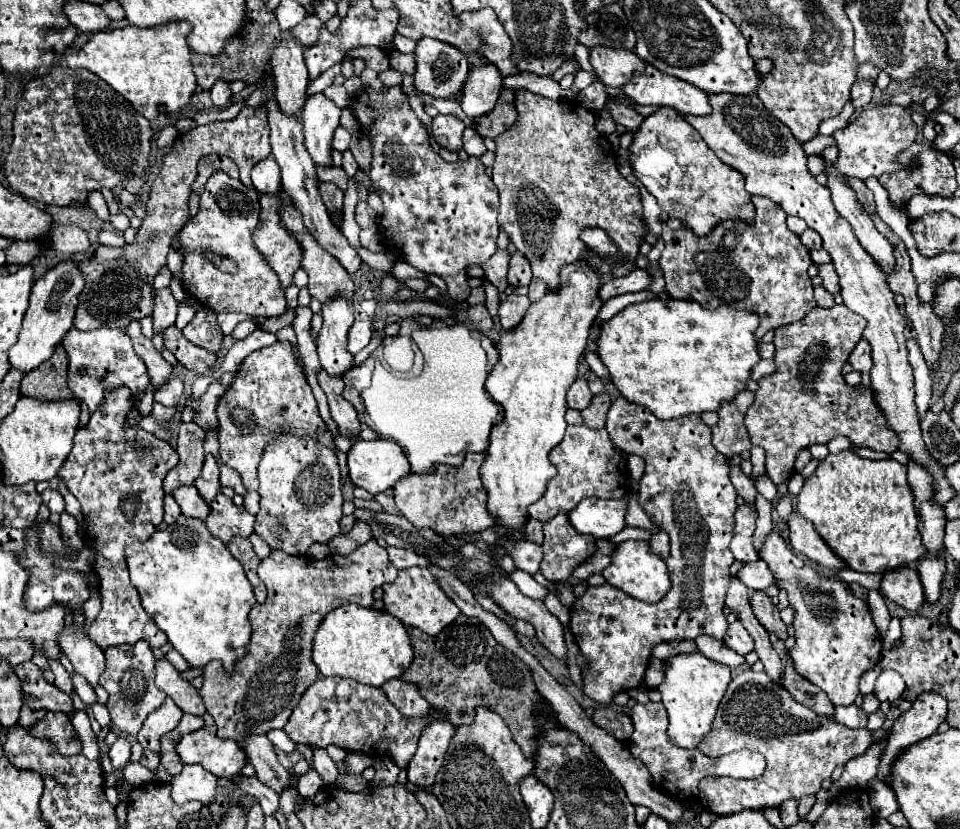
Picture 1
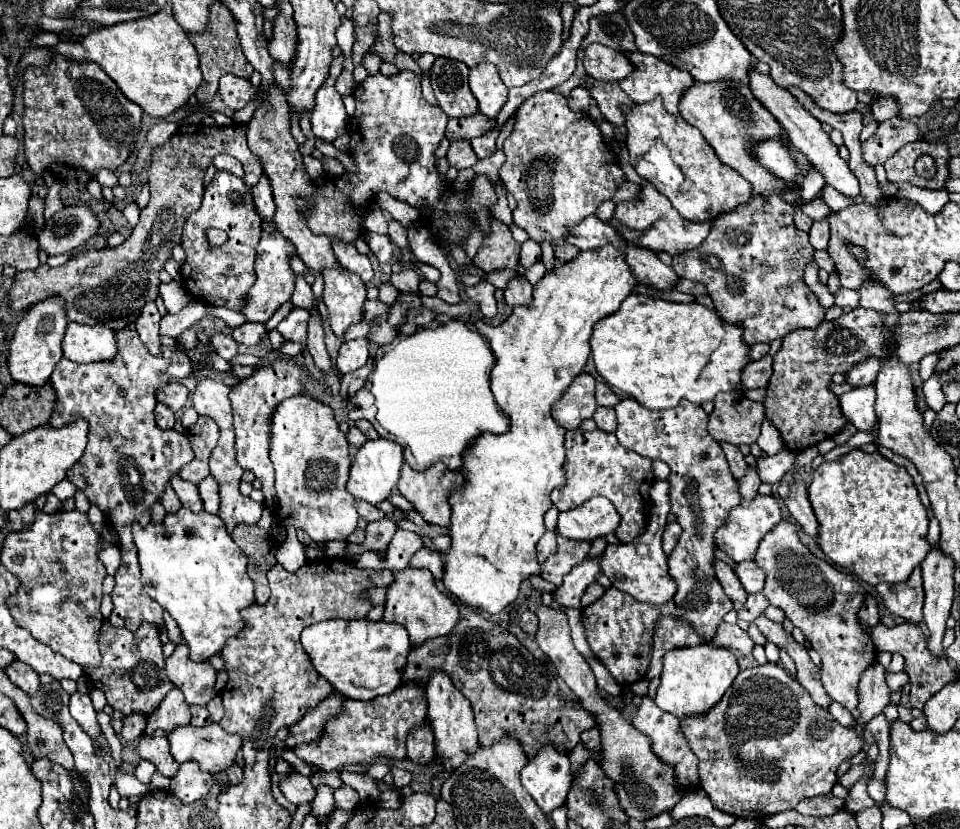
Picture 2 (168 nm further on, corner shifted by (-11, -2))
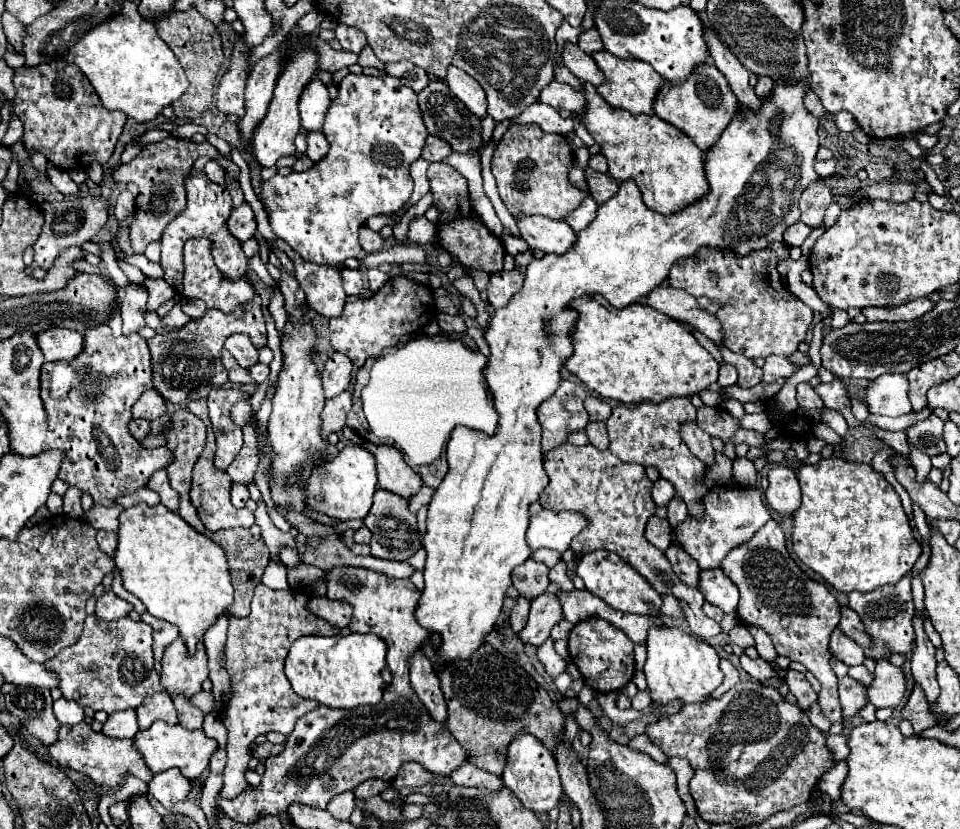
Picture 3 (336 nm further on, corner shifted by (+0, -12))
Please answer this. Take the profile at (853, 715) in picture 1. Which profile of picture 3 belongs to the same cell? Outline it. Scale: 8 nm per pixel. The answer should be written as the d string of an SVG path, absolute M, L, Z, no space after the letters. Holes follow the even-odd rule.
M813 704L809 710L807 710L807 716L809 716L809 720L823 732L823 734L827 734L829 732L829 728L831 728L831 722L827 720L827 716L821 712L821 708L819 708L819 704Z

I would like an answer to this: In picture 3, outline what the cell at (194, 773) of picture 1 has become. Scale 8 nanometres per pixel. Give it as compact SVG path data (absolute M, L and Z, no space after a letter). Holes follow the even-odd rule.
M169 768L149 782L149 794L153 794L165 808L173 808L177 802L185 800L191 792L191 782L179 772L179 768Z

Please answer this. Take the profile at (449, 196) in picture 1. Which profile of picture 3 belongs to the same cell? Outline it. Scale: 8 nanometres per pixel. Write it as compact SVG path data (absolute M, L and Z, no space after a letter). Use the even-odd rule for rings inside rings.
M347 74L339 84L339 98L329 108L323 134L331 144L325 160L317 162L309 172L301 172L299 176L275 174L263 184L263 198L269 214L269 224L273 232L281 236L281 240L285 240L307 262L335 266L361 254L359 229L368 218L397 212L407 204L413 194L409 166L421 156L429 132L417 104L417 94L409 86L403 86L397 78L387 74ZM301 230L309 240L317 244L301 244Z

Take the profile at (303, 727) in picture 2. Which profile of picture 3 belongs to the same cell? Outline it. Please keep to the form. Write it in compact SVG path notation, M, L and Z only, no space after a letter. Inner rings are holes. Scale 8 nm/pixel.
M265 742L265 744L253 748L253 756L259 758L259 760L267 760L267 758L271 758L271 756L281 754L283 748L285 748L283 744L277 744L277 746L275 746L275 744L271 744L271 742Z

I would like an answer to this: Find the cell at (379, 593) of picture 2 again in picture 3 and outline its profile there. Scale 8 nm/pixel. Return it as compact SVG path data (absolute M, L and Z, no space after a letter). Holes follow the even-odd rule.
M319 596L319 598L311 598L309 600L309 610L315 612L317 616L321 616L323 620L339 626L339 628L347 628L353 616L353 608L345 602L337 602L337 600L329 600L327 596Z

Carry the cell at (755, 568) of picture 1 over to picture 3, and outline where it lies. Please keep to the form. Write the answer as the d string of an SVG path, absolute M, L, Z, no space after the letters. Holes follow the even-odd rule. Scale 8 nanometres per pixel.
M701 570L701 592L707 602L717 604L725 614L737 612L739 588L723 570Z

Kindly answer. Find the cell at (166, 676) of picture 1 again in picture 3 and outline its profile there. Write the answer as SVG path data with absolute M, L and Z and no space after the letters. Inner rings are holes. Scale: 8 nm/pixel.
M175 640L165 648L161 684L169 696L191 698L201 692L201 684L207 678L207 654L203 644L197 646L193 656L187 654L187 648L181 640Z

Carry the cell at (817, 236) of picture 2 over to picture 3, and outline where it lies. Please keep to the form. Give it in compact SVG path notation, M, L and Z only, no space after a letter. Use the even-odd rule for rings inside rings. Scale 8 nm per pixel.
M827 182L821 184L811 184L799 200L799 208L801 208L801 222L807 224L809 228L819 228L823 224L823 216L825 210L831 204L831 186Z

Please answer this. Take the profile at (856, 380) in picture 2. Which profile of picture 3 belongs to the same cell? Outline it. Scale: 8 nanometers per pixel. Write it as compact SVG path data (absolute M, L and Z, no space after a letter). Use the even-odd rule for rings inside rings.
M835 378L829 384L819 384L815 390L817 390L817 394L821 396L821 400L823 400L823 404L827 408L835 408L837 412L841 412L845 416L848 426L855 428L855 426L861 424L859 420L855 420L855 416L851 412L851 400L849 400L847 382L843 382L841 378Z

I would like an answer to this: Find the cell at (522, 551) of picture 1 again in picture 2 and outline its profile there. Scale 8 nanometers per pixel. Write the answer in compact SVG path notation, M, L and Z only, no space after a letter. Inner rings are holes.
M546 530L546 534L540 538L536 550L538 550L538 562L544 562L550 554L554 554L556 552L556 532Z

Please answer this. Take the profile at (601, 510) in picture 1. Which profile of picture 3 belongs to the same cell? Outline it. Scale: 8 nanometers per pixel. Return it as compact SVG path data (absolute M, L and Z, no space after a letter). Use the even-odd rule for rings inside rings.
M541 510L531 518L527 540L531 550L551 548L565 554L573 538L589 526L589 518L581 512L549 512Z

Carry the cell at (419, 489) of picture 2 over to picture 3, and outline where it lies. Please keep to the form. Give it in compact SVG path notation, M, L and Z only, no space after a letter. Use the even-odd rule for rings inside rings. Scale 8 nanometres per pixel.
M365 444L365 446L377 458L379 488L393 492L405 500L413 498L423 488L421 476L401 460L401 454L397 454L395 448L373 446L373 444Z

